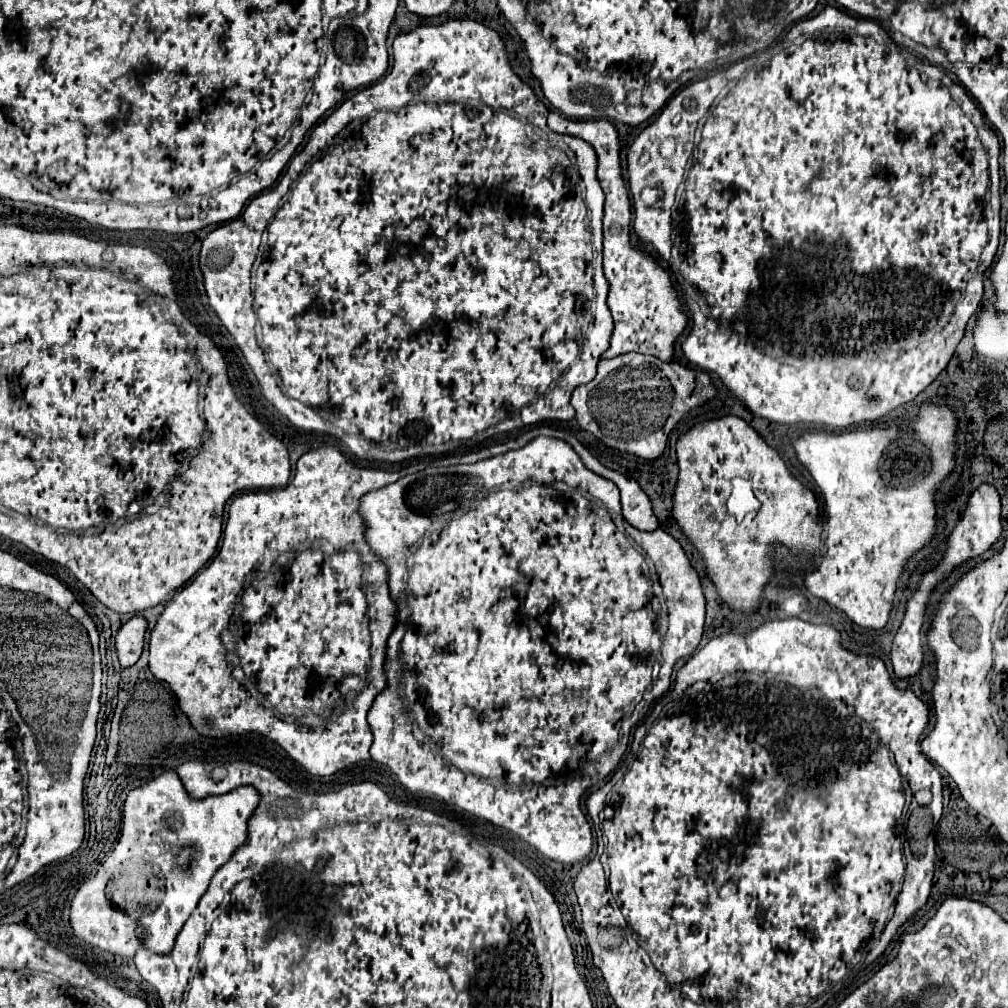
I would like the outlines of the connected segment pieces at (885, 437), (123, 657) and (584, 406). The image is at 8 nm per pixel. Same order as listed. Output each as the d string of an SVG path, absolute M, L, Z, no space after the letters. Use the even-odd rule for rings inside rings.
M928 404L920 410L918 418L908 426L844 431L840 433L840 436L806 434L796 440L794 450L800 458L800 462L810 470L812 478L820 486L824 504L826 504L826 516L828 516L828 536L826 536L828 552L826 552L824 560L820 562L820 566L810 576L806 576L806 588L814 596L844 610L856 624L860 624L864 628L884 628L890 608L892 608L894 590L896 590L898 576L902 573L904 562L910 558L912 552L922 548L934 534L934 524L936 524L934 490L952 472L954 434L956 434L954 412L950 408ZM909 428L913 432L918 432L920 442L924 442L930 448L930 456L932 456L932 464L934 464L932 474L924 482L914 484L912 488L886 488L878 474L878 460L886 447L892 441L901 438Z
M140 614L132 616L120 628L120 632L116 636L116 652L118 652L118 660L124 668L136 664L136 660L140 658L146 630L148 630L148 620Z
M628 352L616 358L602 358L596 378L574 390L572 406L580 428L592 432L606 446L654 460L664 452L668 434L678 420L714 394L716 390L704 372L662 362L656 356Z

